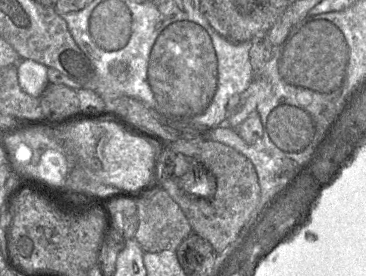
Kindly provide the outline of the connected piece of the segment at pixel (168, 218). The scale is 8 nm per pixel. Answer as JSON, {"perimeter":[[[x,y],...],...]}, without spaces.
{"perimeter":[[[163,189],[142,198],[137,204],[138,226],[134,239],[144,252],[176,251],[180,243],[192,233],[191,226],[178,204]]]}

